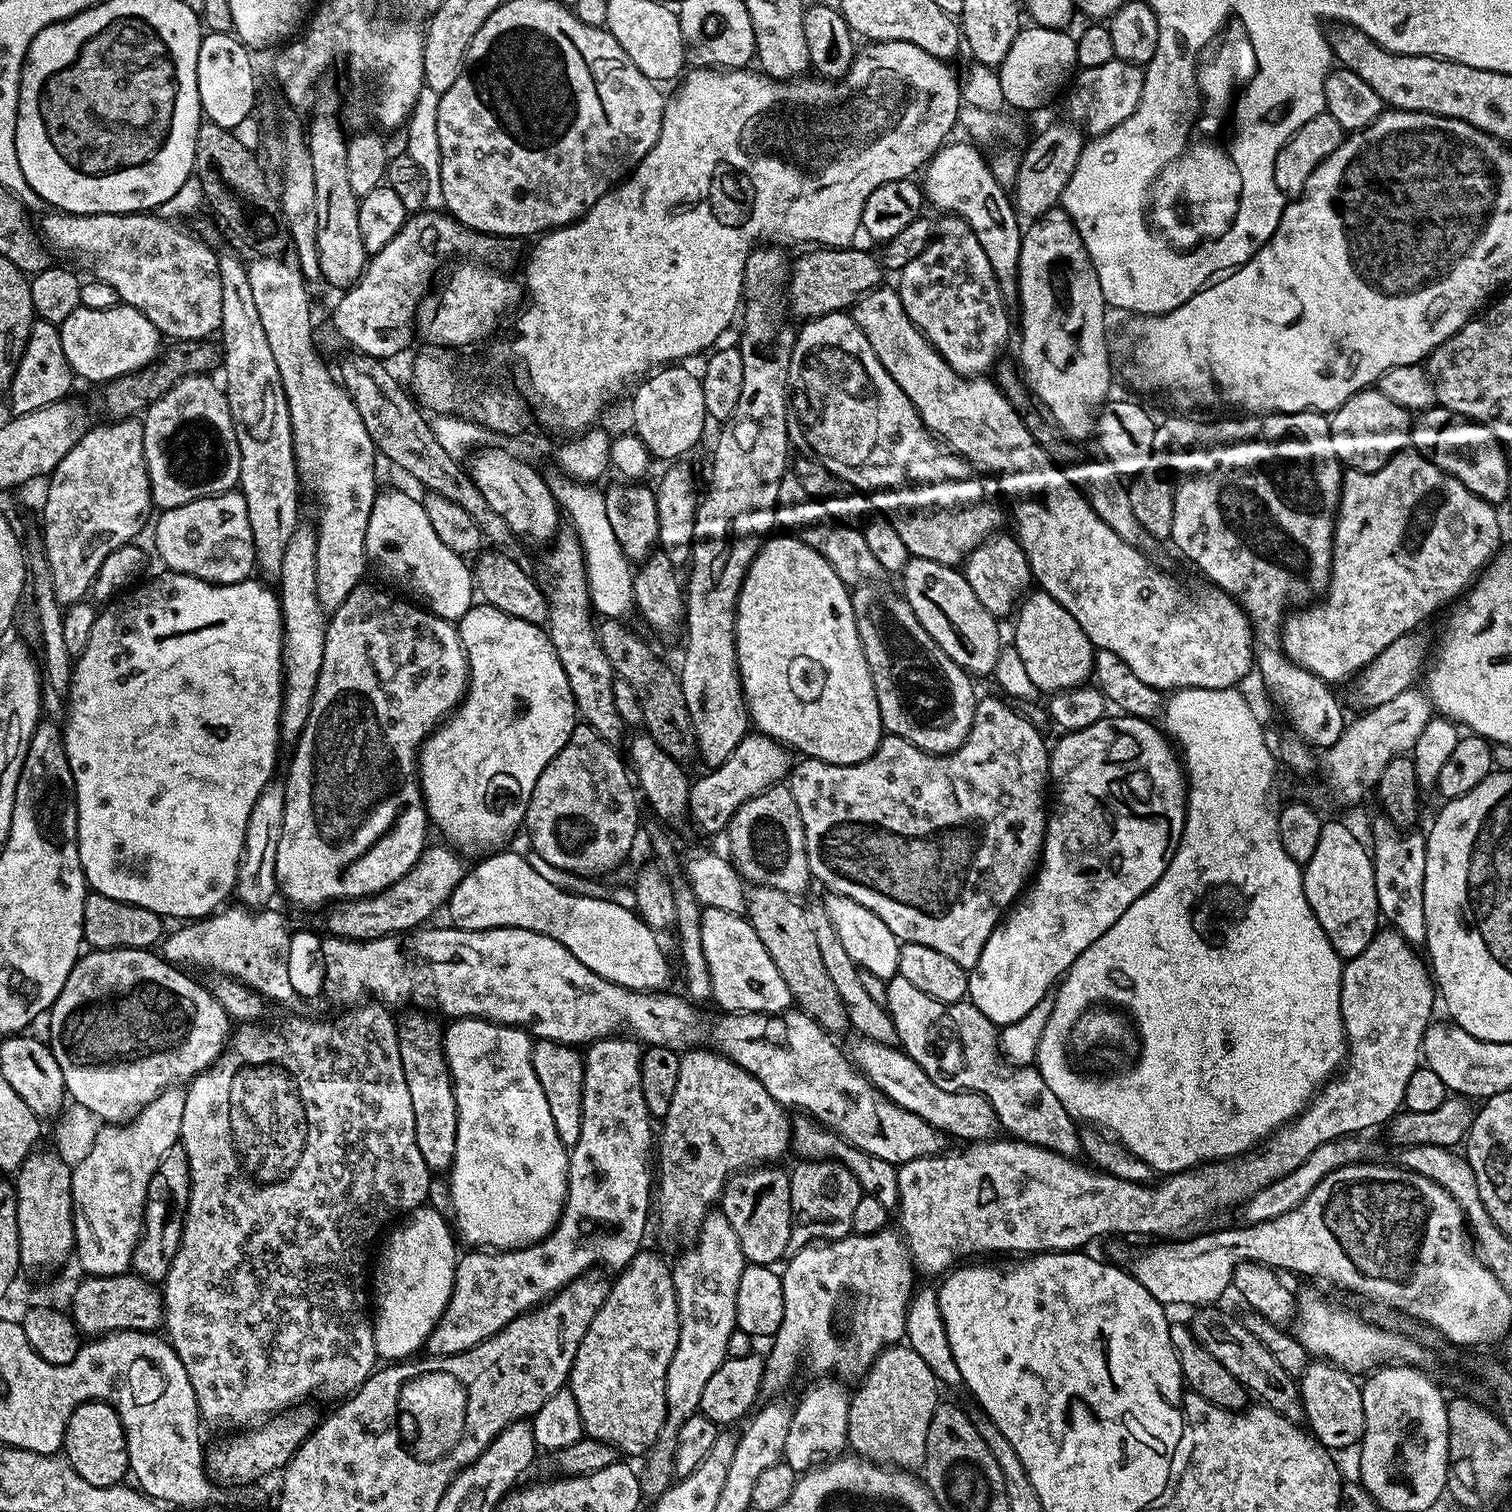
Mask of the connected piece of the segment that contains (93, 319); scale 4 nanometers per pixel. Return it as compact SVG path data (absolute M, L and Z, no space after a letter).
M116 304L106 310L76 308L66 322L59 324L62 350L73 373L84 380L107 382L148 367L161 355L162 337L154 322L128 304Z

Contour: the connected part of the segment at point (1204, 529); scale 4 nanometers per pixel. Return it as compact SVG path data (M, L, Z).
M1265 412L1259 418L1240 418L1244 420L1220 420L1217 424L1195 424L1192 420L1183 420L1182 417L1176 416L1173 420L1160 420L1156 426L1156 433L1154 434L1154 442L1152 443L1152 459L1157 465L1161 464L1164 468L1169 468L1172 472L1177 472L1180 475L1180 484L1175 485L1174 488L1174 526L1172 527L1172 534L1170 537L1171 543L1176 543L1176 548L1205 576L1207 583L1209 585L1215 586L1223 590L1227 596L1233 596L1235 600L1239 603L1240 609L1248 615L1248 620L1252 623L1252 630L1254 633L1254 664L1258 669L1260 668L1260 676L1264 679L1264 684L1269 688L1270 691L1276 695L1276 700L1278 703L1284 707L1284 712L1288 715L1288 720L1292 723L1291 731L1295 735L1299 736L1305 744L1311 746L1316 750L1327 750L1330 746L1334 746L1334 742L1338 742L1338 738L1342 738L1344 733L1344 726L1346 723L1346 717L1344 717L1344 712L1340 709L1340 700L1335 696L1333 685L1329 684L1328 681L1318 678L1310 670L1306 670L1302 666L1298 666L1291 660L1287 654L1285 654L1282 647L1282 629L1284 627L1284 622L1286 617L1289 615L1290 610L1295 610L1301 606L1311 605L1313 602L1319 601L1321 597L1325 595L1328 591L1328 583L1332 577L1332 539L1334 538L1334 530L1336 529L1336 511L1340 509L1340 482L1342 479L1342 465L1339 458L1334 454L1334 442L1330 442L1330 426L1328 425L1328 420L1326 419L1325 413L1323 412Z

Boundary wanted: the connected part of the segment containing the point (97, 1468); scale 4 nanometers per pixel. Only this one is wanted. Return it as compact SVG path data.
M77 1403L72 1409L72 1417L68 1419L68 1425L62 1437L63 1444L63 1455L72 1463L74 1470L78 1470L78 1474L82 1474L86 1482L94 1482L94 1486L119 1484L129 1475L124 1427L118 1414L109 1404Z

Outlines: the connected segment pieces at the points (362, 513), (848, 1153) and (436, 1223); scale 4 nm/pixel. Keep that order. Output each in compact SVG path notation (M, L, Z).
M261 255L260 260L256 260L253 264L247 265L248 277L250 278L250 290L254 293L254 303L258 306L258 315L262 318L262 330L266 330L266 338L270 342L270 350L274 354L274 362L278 365L278 374L282 374L282 386L286 390L286 398L290 406L290 426L292 427L292 445L294 446L294 458L296 459L296 472L300 475L300 483L305 489L308 488L314 495L320 496L320 517L314 521L316 529L316 577L318 578L318 602L325 613L331 614L338 610L338 606L342 606L342 602L346 602L346 598L350 594L350 590L354 590L365 579L364 568L369 567L368 555L366 554L366 526L370 523L370 510L374 510L374 502L376 501L376 493L378 485L376 485L376 460L378 461L378 453L374 442L370 438L370 434L366 430L366 426L362 422L362 414L358 414L358 406L354 406L354 402L348 397L348 391L339 379L330 369L324 365L322 357L316 353L316 344L312 341L312 304L308 301L309 285L306 283L304 275L300 272L299 267L295 263L287 264L284 258L280 256Z
M797 1115L792 1120L792 1146L791 1151L797 1152L800 1160L837 1160L839 1164L845 1164L854 1178L858 1178L858 1186L863 1195L870 1198L878 1198L882 1206L886 1206L889 1214L895 1213L900 1207L900 1195L898 1194L898 1167L886 1162L886 1158L874 1158L854 1145L849 1144L837 1132L831 1132L822 1124L807 1115Z
M424 1206L407 1213L387 1236L388 1245L381 1250L380 1261L374 1264L372 1333L376 1355L381 1361L404 1362L427 1345L428 1335L450 1302L458 1240L450 1220Z

